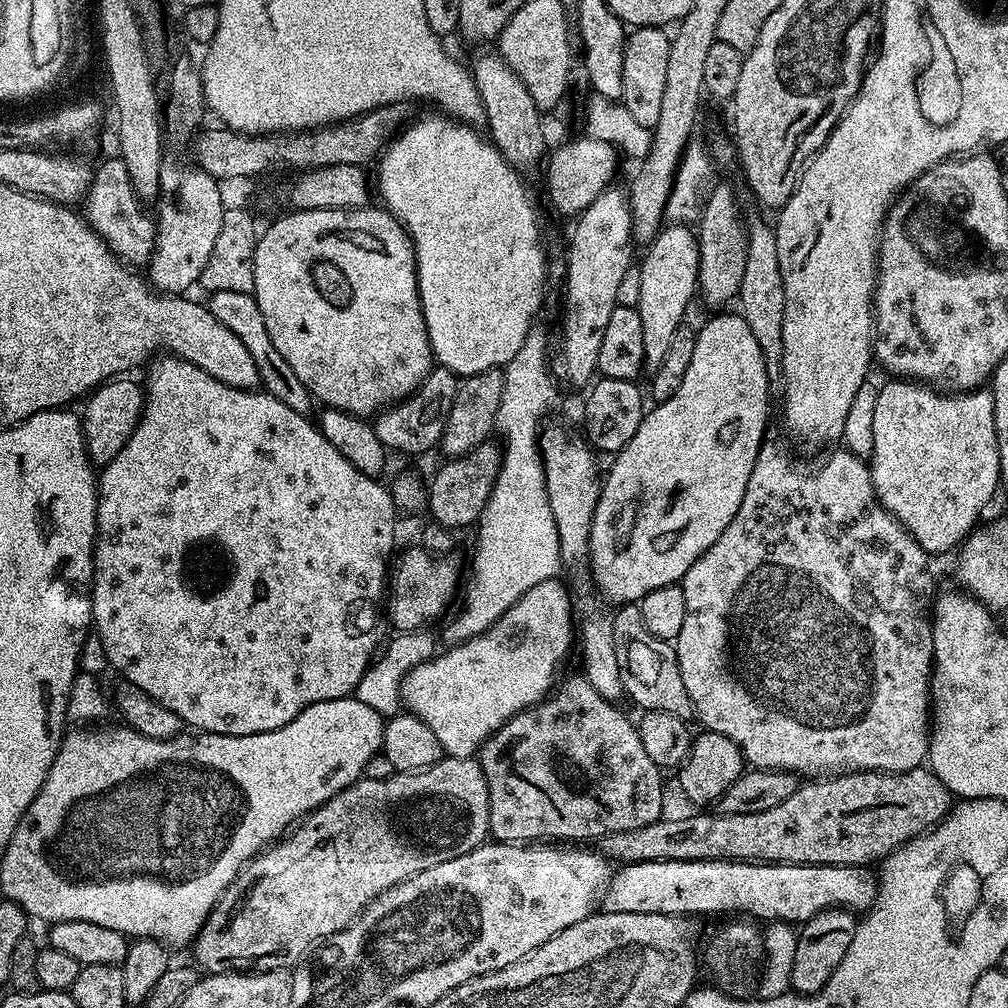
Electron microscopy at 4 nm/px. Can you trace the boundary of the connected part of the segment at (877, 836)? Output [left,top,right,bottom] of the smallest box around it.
[598,766,954,864]

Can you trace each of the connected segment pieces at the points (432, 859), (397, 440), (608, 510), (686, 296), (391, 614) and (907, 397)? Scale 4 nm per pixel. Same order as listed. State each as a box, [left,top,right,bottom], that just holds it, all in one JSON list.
[[194,756,490,974],[374,366,457,456],[590,314,770,606],[640,224,700,374],[386,546,461,633],[870,378,1002,552]]

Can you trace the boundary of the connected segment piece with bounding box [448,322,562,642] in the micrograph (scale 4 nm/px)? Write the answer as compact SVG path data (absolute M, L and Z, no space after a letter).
M537 322L530 326L530 330L526 334L526 342L522 342L522 350L518 350L518 354L514 354L514 358L510 358L510 362L504 365L504 386L502 388L502 406L498 406L498 414L496 415L496 428L498 432L504 435L502 439L502 459L500 462L500 473L492 487L490 498L486 502L486 506L482 510L480 519L475 525L476 531L476 549L472 552L472 585L468 589L465 587L462 592L462 600L464 596L464 605L460 608L460 613L453 618L448 624L449 641L463 642L469 640L472 636L477 636L486 631L490 626L494 626L494 622L498 622L498 618L502 618L502 614L506 614L506 610L510 610L510 606L514 606L514 602L518 602L518 598L522 598L522 594L526 594L528 590L534 590L534 586L538 586L540 582L546 582L553 579L557 575L556 571L561 571L560 551L558 550L558 526L554 522L554 514L550 512L550 502L548 501L548 491L546 490L546 478L544 477L544 462L540 459L540 445L538 443L538 433L541 431L542 423L540 419L551 410L556 404L556 388L557 383L554 381L550 373L550 347L548 348L548 328L543 322Z

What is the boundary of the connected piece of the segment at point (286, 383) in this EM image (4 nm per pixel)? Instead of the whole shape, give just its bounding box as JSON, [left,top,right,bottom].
[206,290,314,414]

